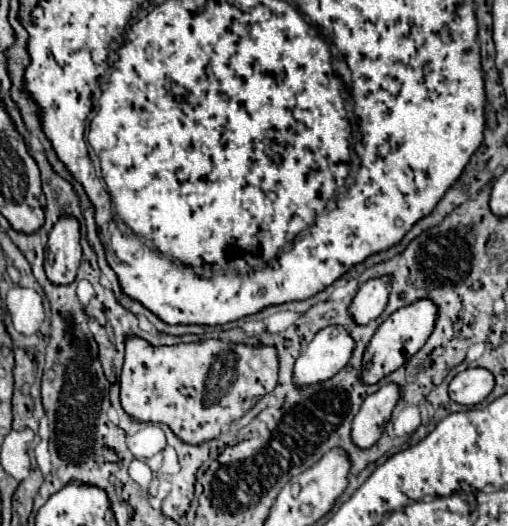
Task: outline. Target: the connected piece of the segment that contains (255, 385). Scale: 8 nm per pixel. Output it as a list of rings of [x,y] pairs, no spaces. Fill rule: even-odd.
[[[128,339],[120,375],[122,409],[138,423],[164,423],[188,445],[216,439],[226,425],[246,415],[278,379],[274,347],[234,345],[218,339],[152,347],[144,339]]]

